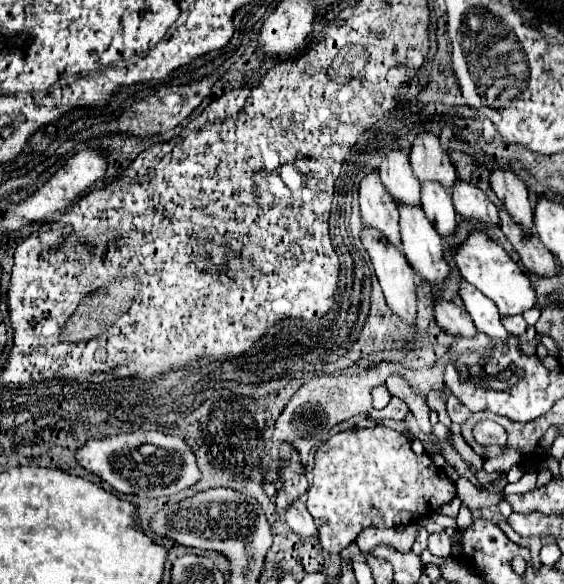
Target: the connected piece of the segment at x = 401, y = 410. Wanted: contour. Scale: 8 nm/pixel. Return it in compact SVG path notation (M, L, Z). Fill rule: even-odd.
M392 396L385 408L383 408L382 410L376 410L372 408L372 410L368 412L368 415L372 419L391 418L396 421L402 421L405 419L407 412L408 407L406 403L396 396Z

